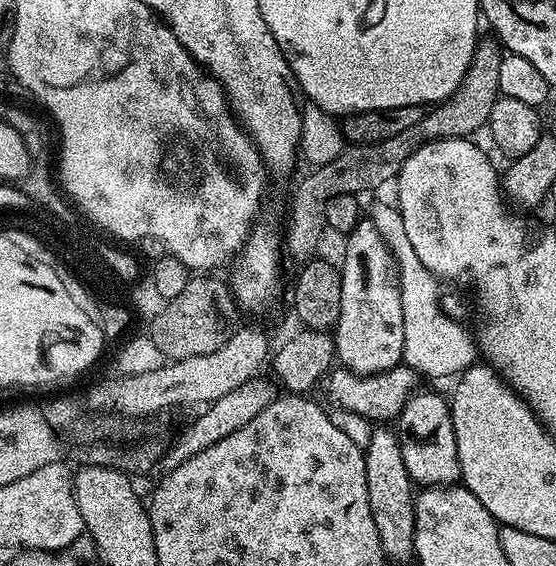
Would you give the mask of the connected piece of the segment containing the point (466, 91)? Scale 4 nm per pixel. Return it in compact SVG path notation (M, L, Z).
M479 41L478 47L474 49L472 64L458 91L445 102L427 109L422 119L412 124L412 128L400 132L400 136L380 140L380 144L347 145L340 156L336 156L336 160L328 160L328 164L313 167L307 178L299 180L298 187L290 198L290 227L286 230L286 238L284 234L284 250L289 257L291 254L294 258L309 260L319 253L322 233L327 233L328 230L326 213L333 197L359 192L358 190L374 190L385 182L393 183L402 170L404 160L408 160L410 153L422 143L435 142L441 138L470 138L481 126L483 129L489 123L492 104L496 104L500 97L498 85L503 55L503 51L493 41L490 42Z

